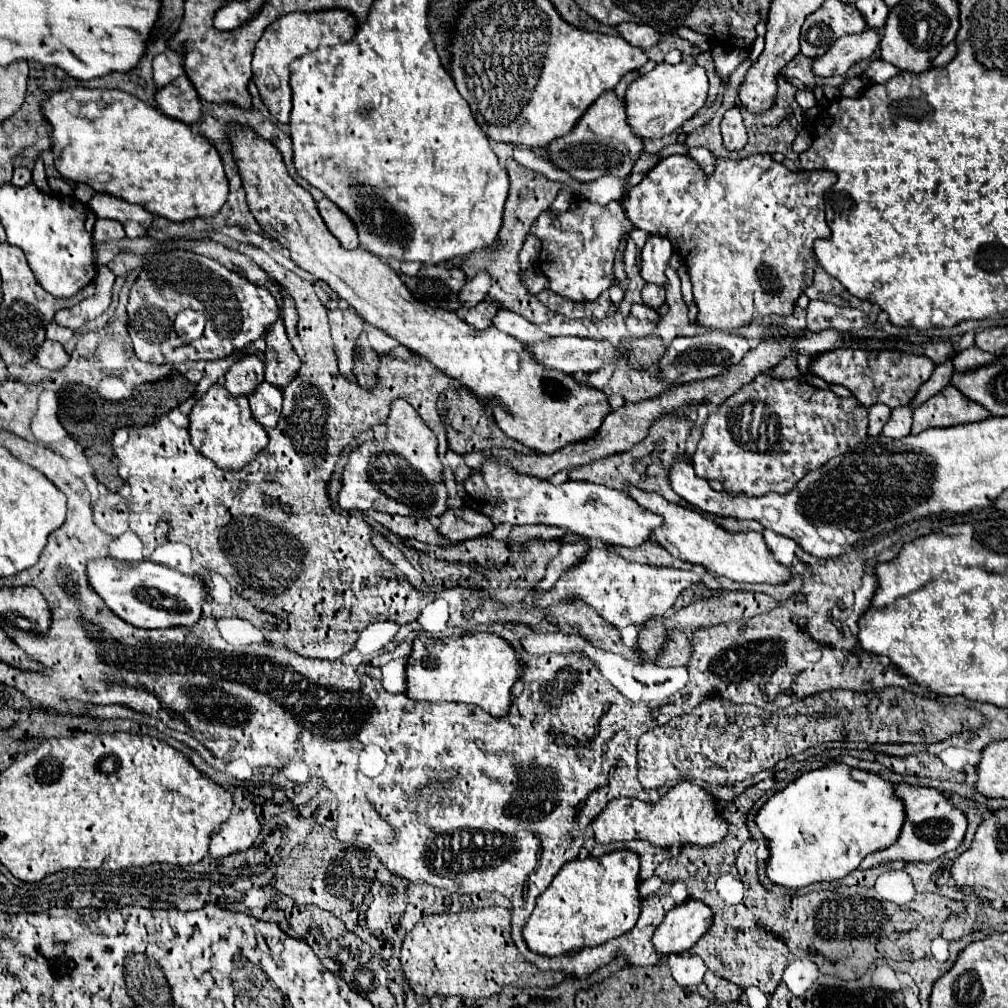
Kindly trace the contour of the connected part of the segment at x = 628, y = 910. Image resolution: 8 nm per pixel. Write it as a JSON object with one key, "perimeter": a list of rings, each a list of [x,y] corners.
{"perimeter":[[[618,850],[600,858],[572,860],[554,876],[552,884],[538,896],[536,908],[522,928],[526,946],[534,954],[560,956],[572,950],[600,946],[628,932],[640,916],[638,898],[640,858],[630,850]]]}

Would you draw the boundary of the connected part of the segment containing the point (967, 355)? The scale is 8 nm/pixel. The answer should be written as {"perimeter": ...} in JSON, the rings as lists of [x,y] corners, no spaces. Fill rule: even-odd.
{"perimeter":[[[968,348],[953,359],[954,372],[966,372],[976,366],[993,362],[998,356],[979,348]]]}

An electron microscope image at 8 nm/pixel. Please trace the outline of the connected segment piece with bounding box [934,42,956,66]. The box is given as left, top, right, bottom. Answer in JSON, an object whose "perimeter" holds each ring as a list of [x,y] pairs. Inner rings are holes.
{"perimeter":[[[950,42],[950,44],[938,54],[938,58],[934,60],[934,66],[946,66],[954,56],[956,56],[956,42]]]}

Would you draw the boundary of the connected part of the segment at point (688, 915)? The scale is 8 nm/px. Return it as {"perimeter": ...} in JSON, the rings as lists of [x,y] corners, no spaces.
{"perimeter":[[[686,900],[666,914],[652,936],[652,944],[660,956],[686,952],[708,932],[710,924],[712,910],[698,900]]]}

